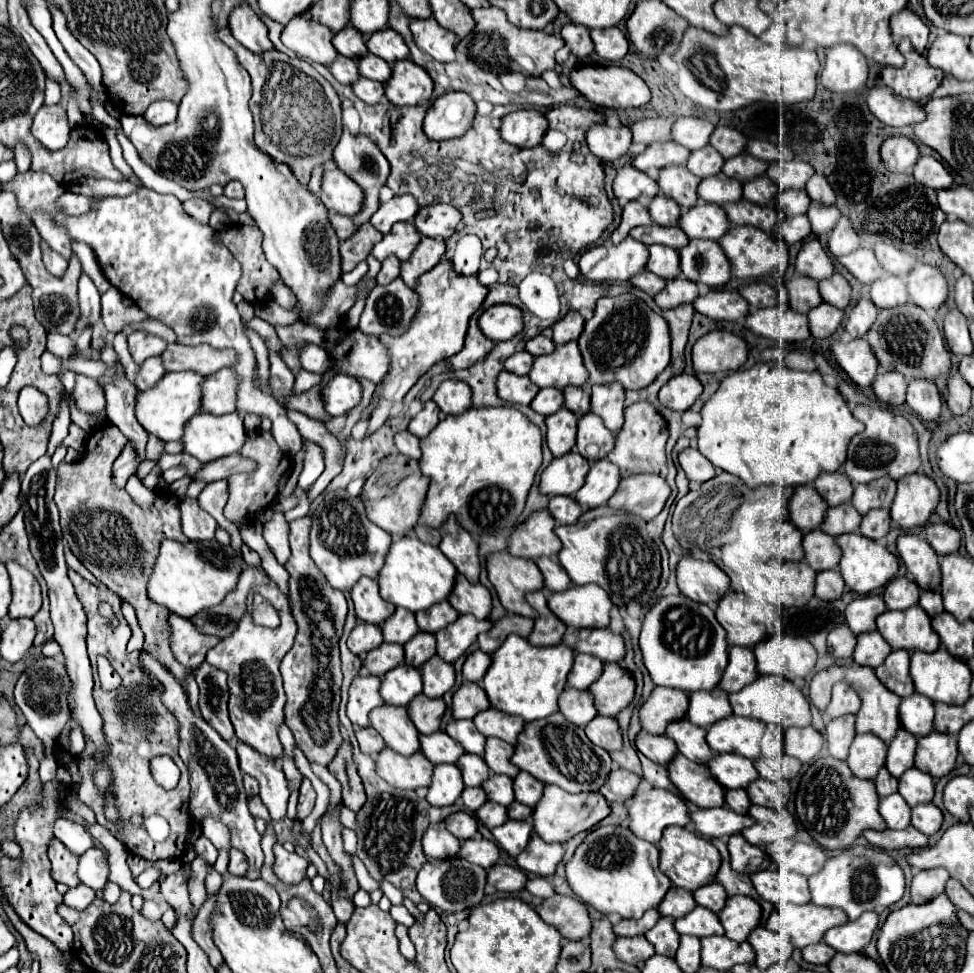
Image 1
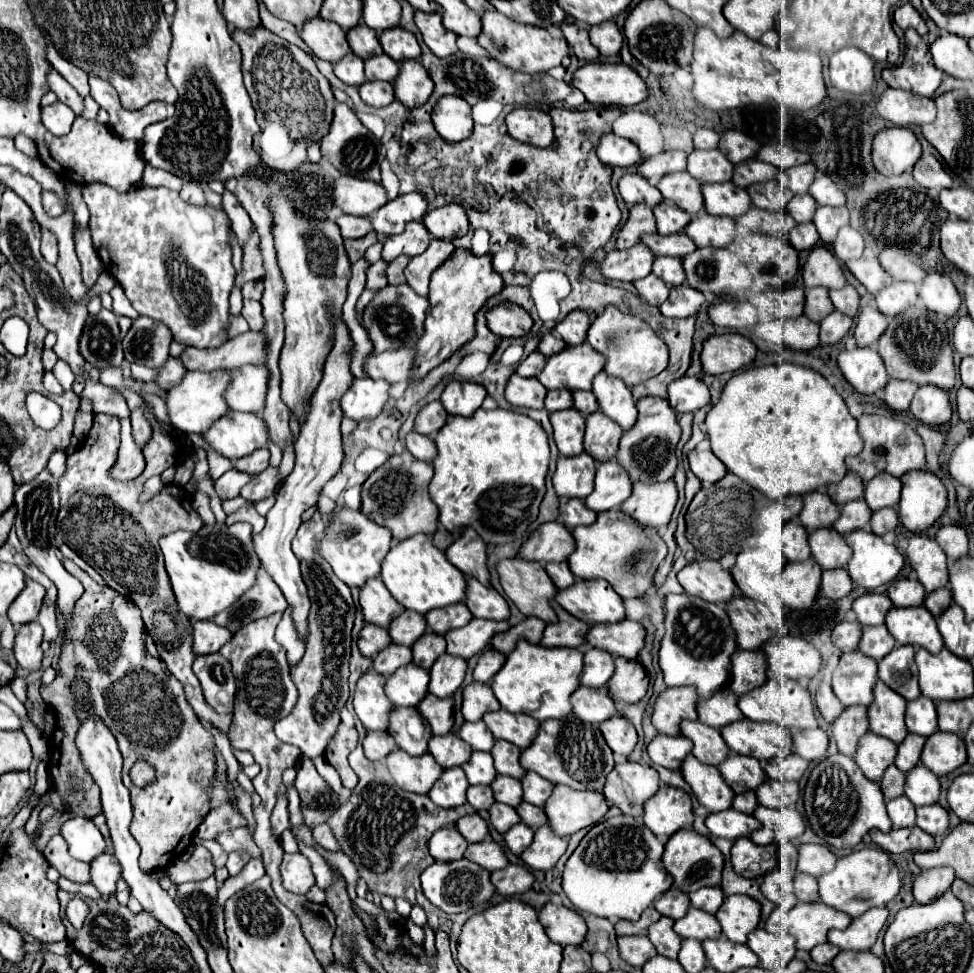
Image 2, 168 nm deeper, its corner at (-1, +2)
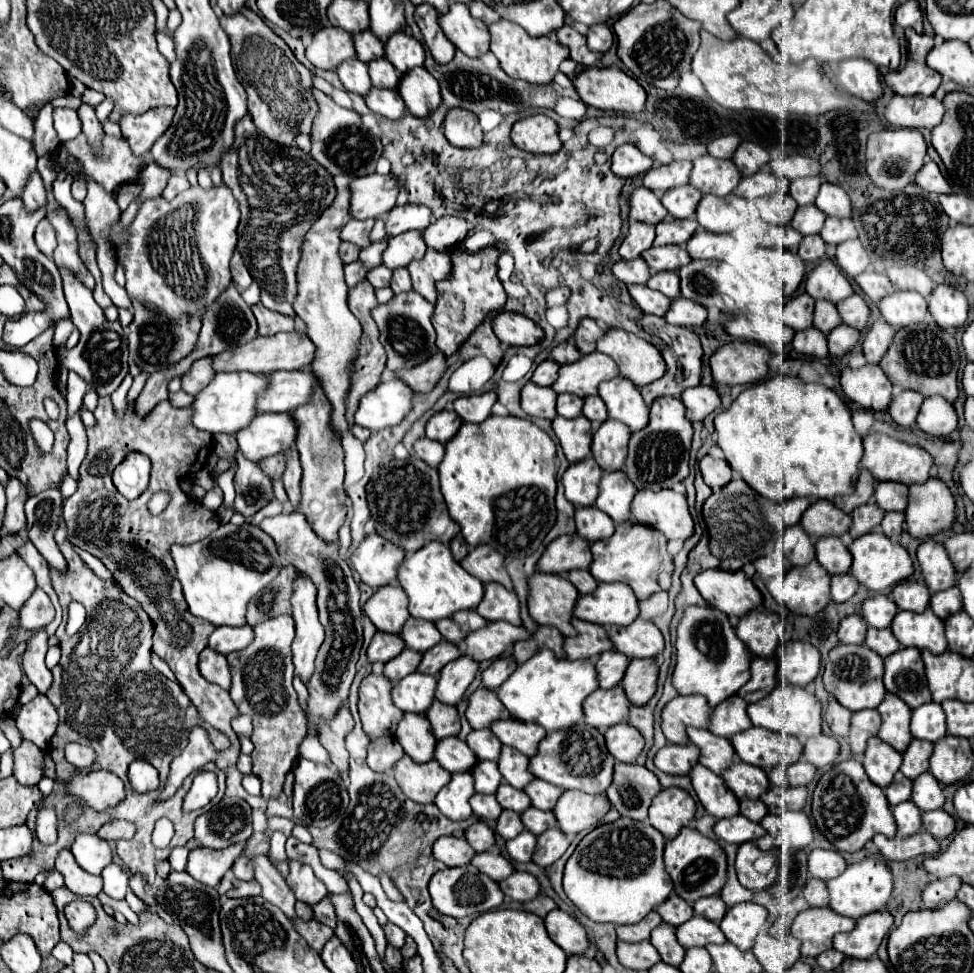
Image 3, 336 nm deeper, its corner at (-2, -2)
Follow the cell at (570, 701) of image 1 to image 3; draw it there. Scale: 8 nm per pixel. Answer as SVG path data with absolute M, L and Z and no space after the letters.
M619 685L609 691L597 689L583 703L583 713L585 713L583 719L587 725L591 725L599 731L605 731L611 725L625 721L627 709L629 709L629 699L625 697L625 693Z

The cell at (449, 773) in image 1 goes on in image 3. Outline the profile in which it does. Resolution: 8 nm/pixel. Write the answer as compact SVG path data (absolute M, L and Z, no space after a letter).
M463 771L463 773L453 773L451 781L437 793L435 805L439 807L439 811L453 819L453 821L461 821L467 819L471 815L471 805L469 805L469 797L475 793L473 789L473 777L471 773Z

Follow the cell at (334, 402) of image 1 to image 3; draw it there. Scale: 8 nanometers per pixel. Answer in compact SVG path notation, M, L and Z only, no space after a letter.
M399 379L381 381L375 391L367 391L355 411L355 425L379 431L401 423L411 409L413 391Z

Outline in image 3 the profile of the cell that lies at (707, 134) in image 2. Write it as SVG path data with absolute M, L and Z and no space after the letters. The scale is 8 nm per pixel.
M723 135L723 137L713 139L707 145L707 151L709 151L709 155L719 157L719 159L731 159L731 155L735 153L735 149L737 149L739 143L741 143L739 135Z

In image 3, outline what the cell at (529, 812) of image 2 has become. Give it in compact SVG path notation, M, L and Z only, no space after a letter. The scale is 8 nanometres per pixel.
M529 807L527 811L521 813L521 821L523 821L527 831L531 831L533 835L541 835L545 829L555 825L555 815L539 811L535 807Z

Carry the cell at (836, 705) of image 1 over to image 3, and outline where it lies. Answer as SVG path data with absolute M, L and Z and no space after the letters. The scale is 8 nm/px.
M837 645L825 663L825 689L849 711L873 709L883 701L883 659L865 645Z

